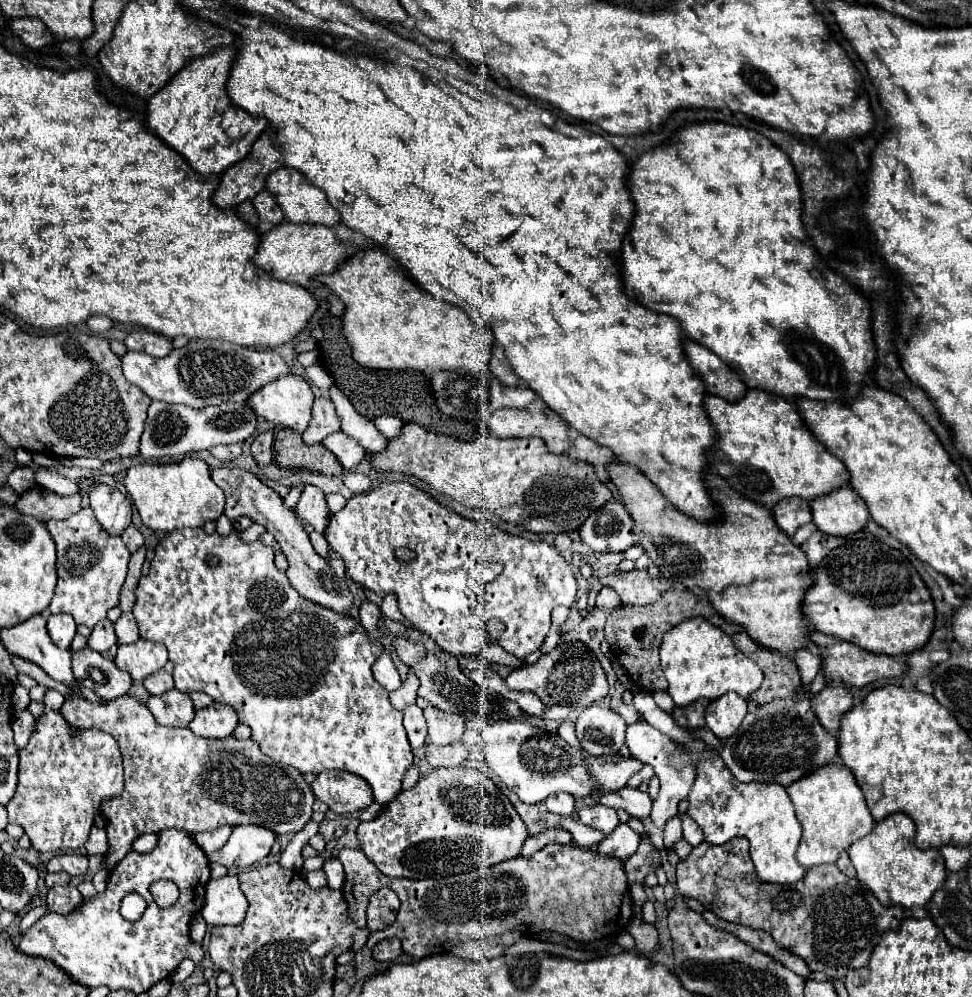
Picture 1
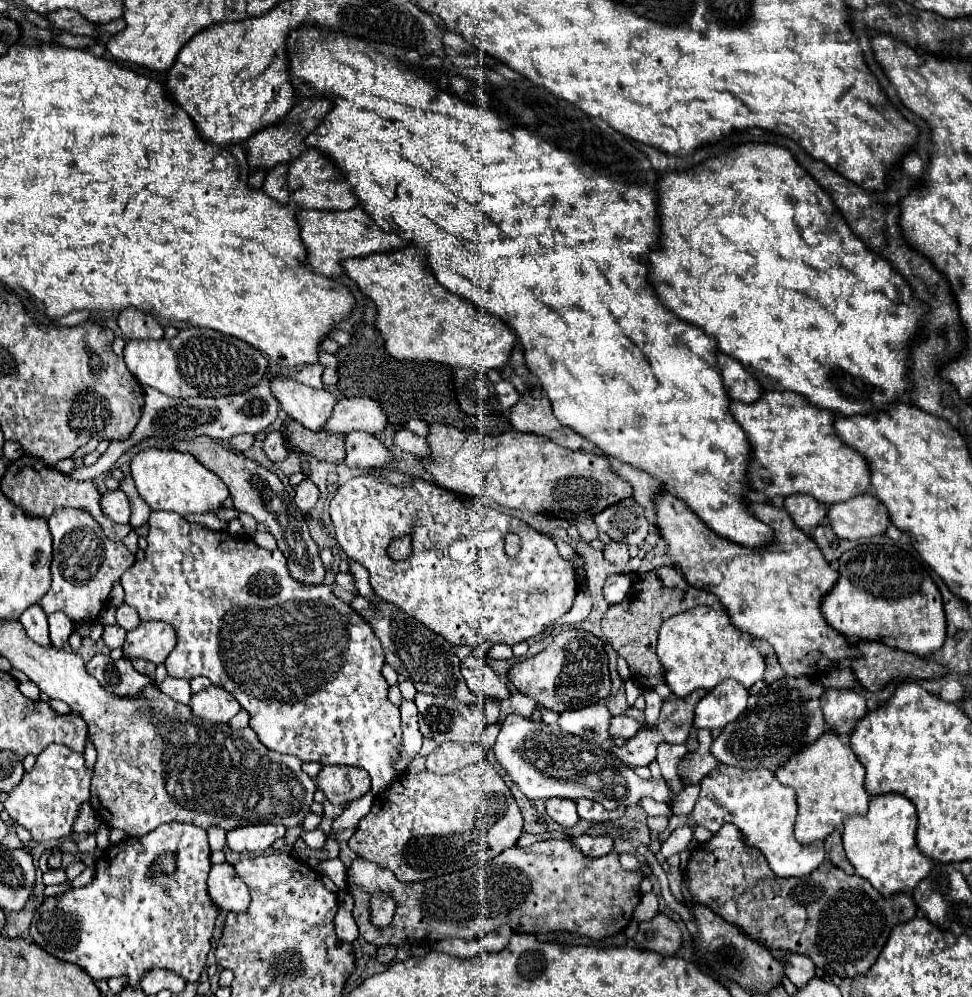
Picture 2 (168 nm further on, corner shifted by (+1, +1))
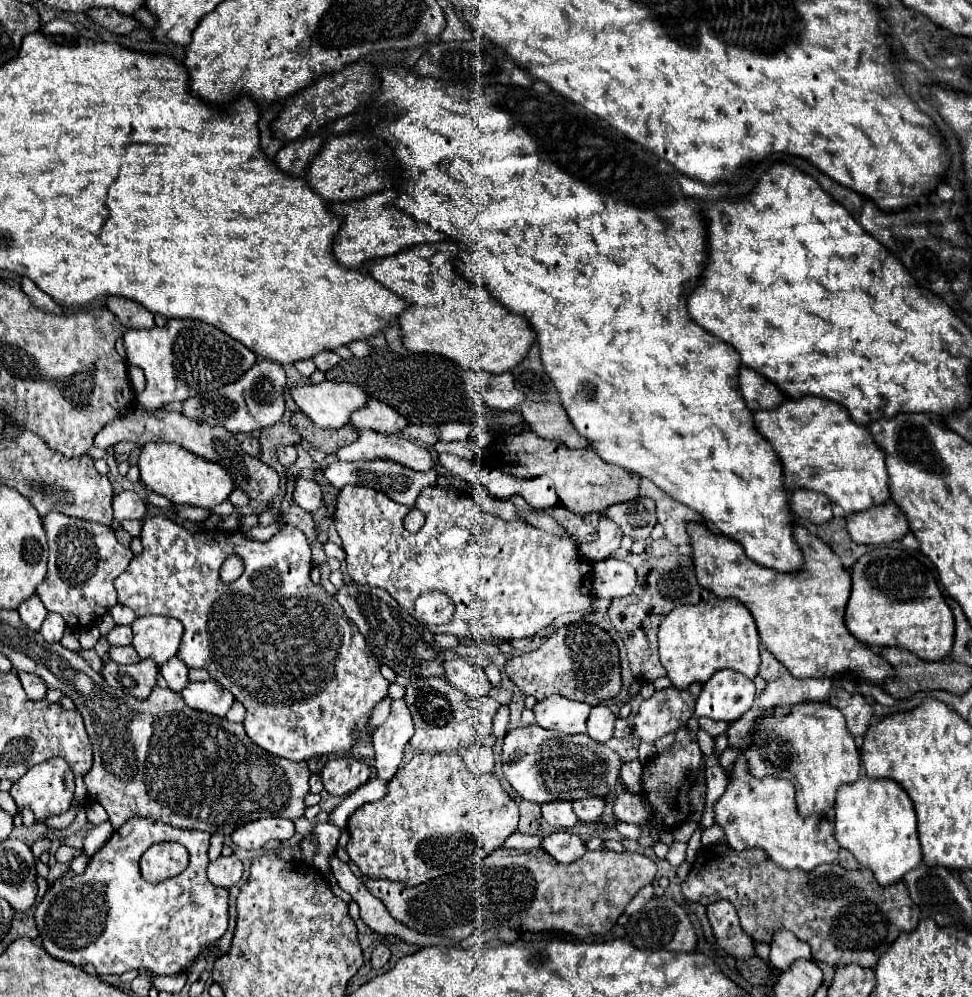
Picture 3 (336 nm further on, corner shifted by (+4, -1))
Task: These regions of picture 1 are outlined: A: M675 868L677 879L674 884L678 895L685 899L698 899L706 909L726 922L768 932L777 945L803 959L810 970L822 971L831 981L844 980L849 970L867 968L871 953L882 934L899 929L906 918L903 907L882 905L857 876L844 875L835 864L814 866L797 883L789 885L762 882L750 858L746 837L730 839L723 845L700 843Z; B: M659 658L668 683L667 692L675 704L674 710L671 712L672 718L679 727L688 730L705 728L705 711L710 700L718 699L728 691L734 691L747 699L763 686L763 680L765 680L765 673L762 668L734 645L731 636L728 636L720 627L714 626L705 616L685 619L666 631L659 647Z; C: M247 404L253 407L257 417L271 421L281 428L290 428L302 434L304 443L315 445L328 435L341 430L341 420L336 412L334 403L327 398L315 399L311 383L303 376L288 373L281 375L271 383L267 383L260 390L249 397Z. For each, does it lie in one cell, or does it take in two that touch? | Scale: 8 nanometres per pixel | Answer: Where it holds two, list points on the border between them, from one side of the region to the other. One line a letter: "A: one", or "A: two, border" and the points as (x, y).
A: one
B: two, border (709, 700), (704, 696), (700, 696), (684, 706), (675, 706)
C: two, border (315, 399), (312, 404), (311, 419), (301, 433)

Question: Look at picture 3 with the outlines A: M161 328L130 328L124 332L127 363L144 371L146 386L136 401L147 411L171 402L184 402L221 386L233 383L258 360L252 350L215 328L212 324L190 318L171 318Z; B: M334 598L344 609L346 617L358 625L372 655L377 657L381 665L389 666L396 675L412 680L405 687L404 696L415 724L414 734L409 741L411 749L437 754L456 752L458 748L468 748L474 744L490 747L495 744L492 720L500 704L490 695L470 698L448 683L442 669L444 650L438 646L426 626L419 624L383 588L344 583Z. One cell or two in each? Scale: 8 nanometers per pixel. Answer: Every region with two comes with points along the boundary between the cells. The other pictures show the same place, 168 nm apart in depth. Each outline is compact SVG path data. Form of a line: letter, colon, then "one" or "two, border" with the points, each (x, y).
A: one
B: two, border (412, 680), (419, 676), (430, 675), (436, 675), (445, 680)

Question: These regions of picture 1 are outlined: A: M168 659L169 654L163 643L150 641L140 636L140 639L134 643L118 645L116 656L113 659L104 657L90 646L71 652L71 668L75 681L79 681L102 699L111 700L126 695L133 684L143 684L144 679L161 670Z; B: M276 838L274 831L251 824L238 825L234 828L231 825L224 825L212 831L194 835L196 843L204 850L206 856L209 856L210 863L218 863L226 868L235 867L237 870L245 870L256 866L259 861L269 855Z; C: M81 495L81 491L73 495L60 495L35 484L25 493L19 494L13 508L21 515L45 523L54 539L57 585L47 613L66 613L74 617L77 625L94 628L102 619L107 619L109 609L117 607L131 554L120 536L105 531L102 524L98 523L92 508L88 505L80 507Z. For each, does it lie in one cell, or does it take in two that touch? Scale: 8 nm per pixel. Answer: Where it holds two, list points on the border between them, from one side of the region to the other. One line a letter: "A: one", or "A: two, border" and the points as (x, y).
A: two, border (112, 660), (129, 674), (134, 683)
B: two, border (233, 828), (225, 843), (209, 856)
C: two, border (81, 507), (65, 518), (50, 518), (45, 523)

